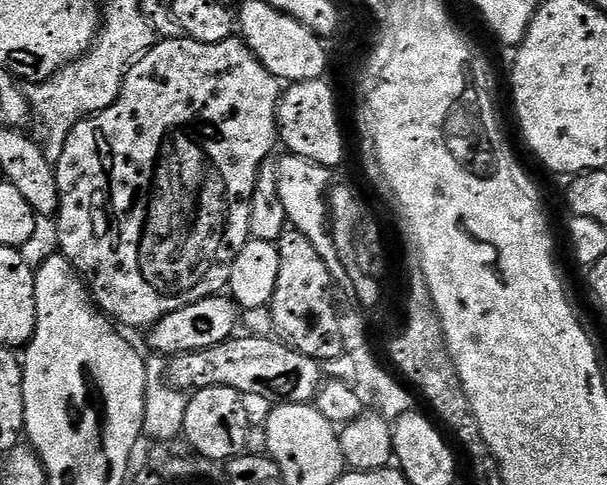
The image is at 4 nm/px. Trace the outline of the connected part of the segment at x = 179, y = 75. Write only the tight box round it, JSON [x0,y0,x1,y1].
[55,38,281,330]

